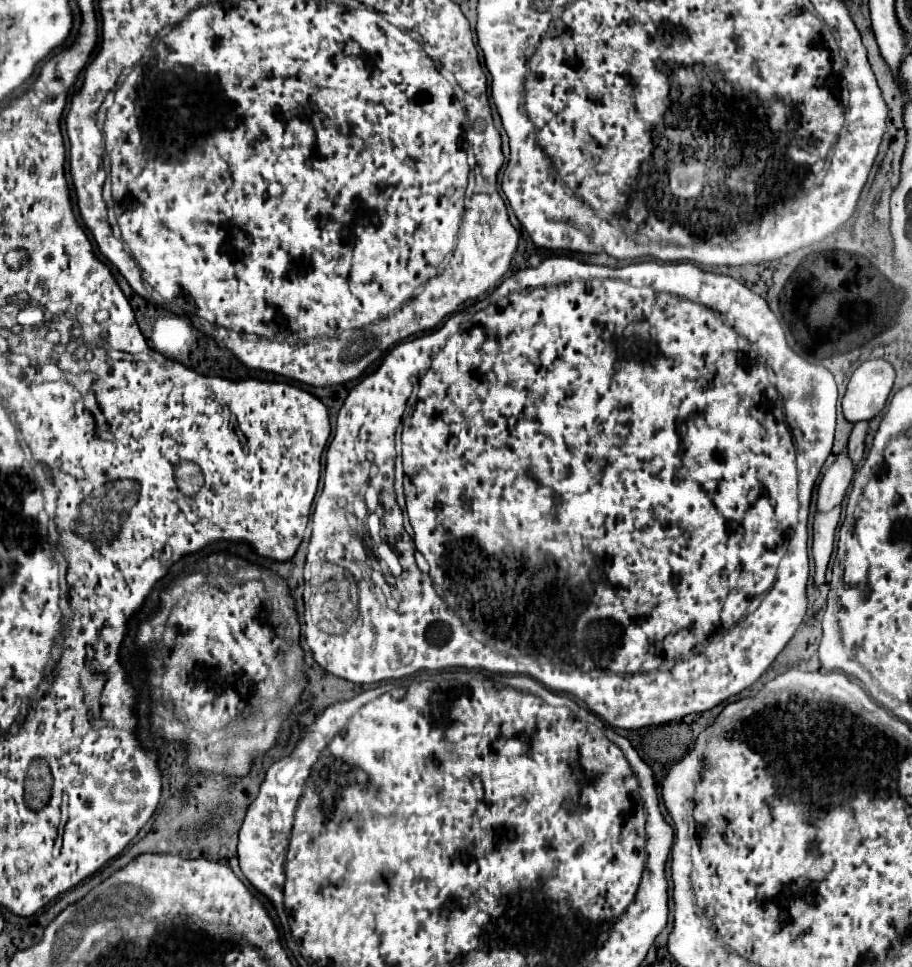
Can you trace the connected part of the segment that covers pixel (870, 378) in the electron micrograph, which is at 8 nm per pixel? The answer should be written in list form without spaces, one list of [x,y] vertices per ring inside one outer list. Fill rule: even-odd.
[[[883,359],[861,363],[853,371],[841,401],[845,419],[857,423],[857,421],[869,421],[875,415],[879,415],[891,393],[893,381],[895,381],[895,369],[891,363]]]

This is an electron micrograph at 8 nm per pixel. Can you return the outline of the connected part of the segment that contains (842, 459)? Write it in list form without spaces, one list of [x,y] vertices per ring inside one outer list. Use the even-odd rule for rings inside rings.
[[[847,451],[837,455],[837,461],[827,469],[819,483],[819,493],[817,493],[817,511],[825,513],[835,509],[837,505],[843,503],[843,497],[847,493],[847,487],[853,479],[853,467],[851,461],[847,459]]]

